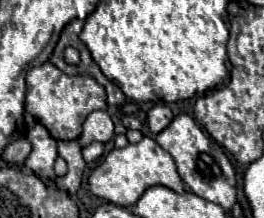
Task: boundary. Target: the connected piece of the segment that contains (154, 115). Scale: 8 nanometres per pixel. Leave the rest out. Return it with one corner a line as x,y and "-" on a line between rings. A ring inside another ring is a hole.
154,105
148,111
148,127
154,135
158,135
162,129
166,129
172,119
174,119
174,115
166,105

